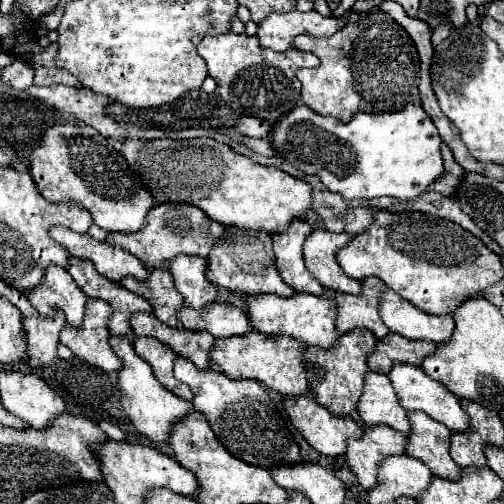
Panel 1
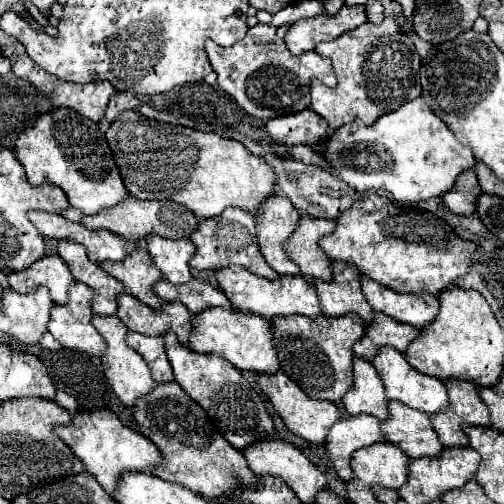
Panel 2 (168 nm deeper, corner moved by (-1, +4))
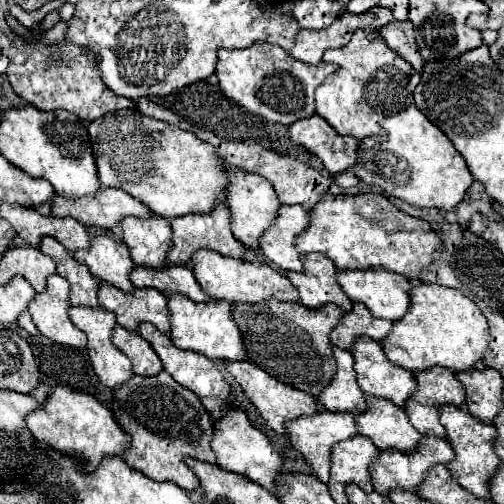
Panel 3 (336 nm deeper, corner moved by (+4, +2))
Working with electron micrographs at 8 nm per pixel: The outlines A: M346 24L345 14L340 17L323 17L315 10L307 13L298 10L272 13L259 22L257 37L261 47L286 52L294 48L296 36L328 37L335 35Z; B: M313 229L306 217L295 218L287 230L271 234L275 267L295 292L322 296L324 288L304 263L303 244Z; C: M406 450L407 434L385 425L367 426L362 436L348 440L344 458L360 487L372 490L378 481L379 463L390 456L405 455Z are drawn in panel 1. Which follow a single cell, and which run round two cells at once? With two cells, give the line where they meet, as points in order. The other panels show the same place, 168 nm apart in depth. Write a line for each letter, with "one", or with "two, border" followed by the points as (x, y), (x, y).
A: one
B: one
C: one

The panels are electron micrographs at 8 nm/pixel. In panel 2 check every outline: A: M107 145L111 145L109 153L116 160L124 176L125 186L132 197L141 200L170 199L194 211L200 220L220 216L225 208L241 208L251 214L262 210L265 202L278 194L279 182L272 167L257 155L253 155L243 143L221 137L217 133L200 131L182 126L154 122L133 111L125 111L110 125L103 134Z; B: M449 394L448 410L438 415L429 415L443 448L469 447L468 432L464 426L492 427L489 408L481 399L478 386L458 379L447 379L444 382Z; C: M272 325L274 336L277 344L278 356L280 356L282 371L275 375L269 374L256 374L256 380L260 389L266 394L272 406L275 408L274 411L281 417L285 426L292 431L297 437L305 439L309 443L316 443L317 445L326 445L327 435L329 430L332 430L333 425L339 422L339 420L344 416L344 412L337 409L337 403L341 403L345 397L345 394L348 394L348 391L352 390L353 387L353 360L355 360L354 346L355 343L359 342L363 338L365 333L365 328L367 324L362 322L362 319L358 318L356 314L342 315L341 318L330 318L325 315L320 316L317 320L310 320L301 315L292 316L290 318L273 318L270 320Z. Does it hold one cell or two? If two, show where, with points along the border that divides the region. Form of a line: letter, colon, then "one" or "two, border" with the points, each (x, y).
A: one
B: one
C: two, border (282, 371), (312, 398), (326, 399), (335, 403)

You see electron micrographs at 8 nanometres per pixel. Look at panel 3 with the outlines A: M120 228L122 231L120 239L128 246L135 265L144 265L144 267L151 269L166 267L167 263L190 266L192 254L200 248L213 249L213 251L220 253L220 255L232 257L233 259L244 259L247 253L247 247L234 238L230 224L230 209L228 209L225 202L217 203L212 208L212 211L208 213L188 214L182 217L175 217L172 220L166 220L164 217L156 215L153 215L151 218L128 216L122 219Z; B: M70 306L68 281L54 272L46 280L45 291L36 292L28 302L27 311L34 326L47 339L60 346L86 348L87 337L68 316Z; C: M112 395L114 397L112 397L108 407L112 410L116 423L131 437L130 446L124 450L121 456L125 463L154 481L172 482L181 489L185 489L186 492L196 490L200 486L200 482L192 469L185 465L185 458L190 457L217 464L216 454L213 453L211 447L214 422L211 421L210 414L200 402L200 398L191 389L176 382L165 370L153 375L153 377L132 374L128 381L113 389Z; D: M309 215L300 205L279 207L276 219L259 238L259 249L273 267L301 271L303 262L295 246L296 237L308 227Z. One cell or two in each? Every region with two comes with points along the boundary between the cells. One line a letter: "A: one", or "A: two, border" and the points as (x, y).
A: two, border (169, 220), (171, 231), (170, 245), (165, 254), (168, 262)
B: one
C: one
D: one

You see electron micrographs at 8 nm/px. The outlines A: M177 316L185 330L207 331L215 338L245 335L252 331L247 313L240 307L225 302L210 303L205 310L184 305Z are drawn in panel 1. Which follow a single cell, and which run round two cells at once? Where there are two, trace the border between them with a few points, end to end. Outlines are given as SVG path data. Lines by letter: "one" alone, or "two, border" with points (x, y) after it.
A: one

